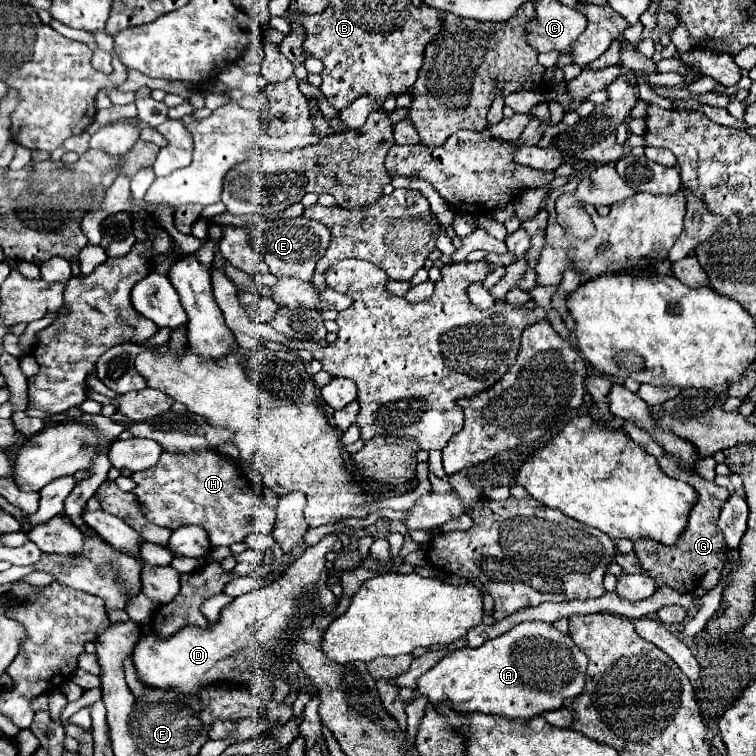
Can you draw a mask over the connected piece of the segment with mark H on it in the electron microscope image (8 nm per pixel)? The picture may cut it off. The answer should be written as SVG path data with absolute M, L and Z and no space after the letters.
M212 449L200 451L200 455L164 451L154 467L132 473L132 479L138 483L134 495L156 525L170 529L200 525L216 547L244 541L250 533L272 533L274 511L256 497L238 465Z

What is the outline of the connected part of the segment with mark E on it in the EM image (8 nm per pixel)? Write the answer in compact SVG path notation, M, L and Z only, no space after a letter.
M296 217L264 221L256 227L250 227L250 239L254 251L262 255L270 273L274 273L276 277L298 277L302 281L310 281L318 259L326 253L326 247L330 245L330 231L322 223L310 221L306 217Z

